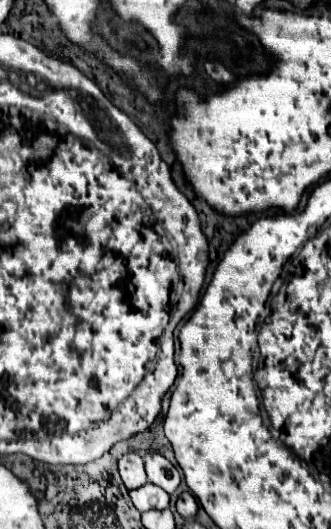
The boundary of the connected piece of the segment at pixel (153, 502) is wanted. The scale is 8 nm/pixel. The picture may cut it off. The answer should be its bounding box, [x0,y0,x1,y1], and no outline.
[130,484,170,512]

